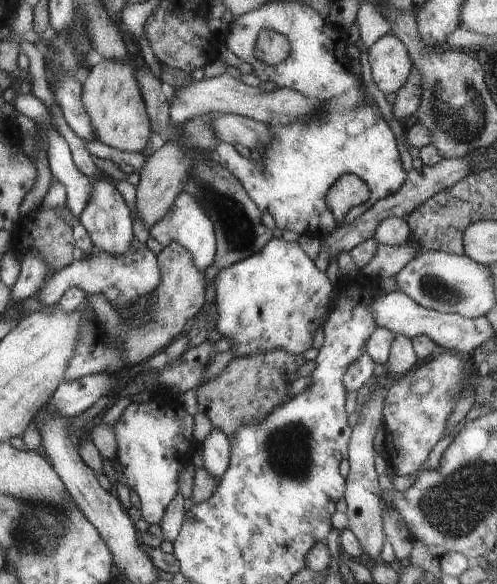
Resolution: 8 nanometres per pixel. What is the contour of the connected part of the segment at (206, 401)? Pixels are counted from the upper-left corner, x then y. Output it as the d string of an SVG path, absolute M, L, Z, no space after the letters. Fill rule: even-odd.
M282 348L270 352L252 353L252 356L234 357L228 366L218 374L195 388L199 412L206 414L213 428L231 437L245 424L260 424L278 406L282 396L288 398L288 386L294 380L294 370L305 364L303 354L289 354ZM262 356L264 356L264 384L262 384Z

